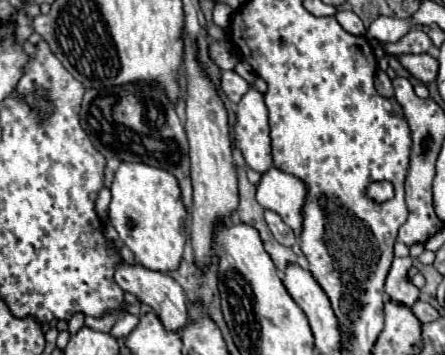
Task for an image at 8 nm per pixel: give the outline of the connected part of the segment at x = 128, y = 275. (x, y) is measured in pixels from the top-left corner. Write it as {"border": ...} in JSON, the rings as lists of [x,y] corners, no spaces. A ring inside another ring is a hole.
{"border":[[[122,263],[116,269],[116,283],[124,291],[136,295],[142,303],[150,305],[154,309],[154,313],[160,317],[160,321],[162,321],[162,325],[164,325],[166,331],[180,333],[186,327],[186,323],[190,321],[190,315],[188,315],[188,299],[184,295],[184,289],[170,275],[160,273],[160,271],[150,271],[150,269],[142,267],[140,263],[138,265],[126,265],[126,263]]]}

